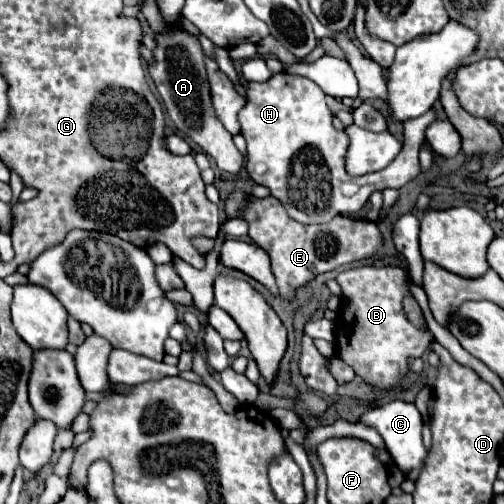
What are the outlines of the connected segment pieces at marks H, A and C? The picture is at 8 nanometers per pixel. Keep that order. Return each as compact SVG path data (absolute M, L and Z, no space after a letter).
M278 72L266 82L248 82L246 86L246 106L240 112L242 136L248 144L246 154L246 170L256 184L268 186L272 196L276 196L286 212L302 224L324 224L332 220L336 214L356 214L370 198L374 190L384 188L402 188L412 182L420 174L418 152L426 138L426 128L436 120L436 110L430 108L426 114L417 118L404 120L404 146L400 154L392 160L388 168L382 168L364 176L350 176L344 168L344 156L348 148L348 136L344 132L334 130L332 112L324 102L324 92L308 78L288 72Z
M166 32L164 36L156 36L158 48L154 52L154 64L150 66L150 76L166 104L166 110L180 132L186 134L188 140L196 142L208 156L212 156L220 170L238 174L244 166L244 156L236 150L232 142L232 134L212 116L210 106L210 88L206 80L206 68L202 60L202 46L198 38L188 32Z
M392 400L392 402L384 404L384 406L368 410L366 414L360 416L358 422L362 422L362 424L372 426L372 428L378 430L378 434L384 438L384 442L388 446L388 452L390 452L392 460L404 472L406 478L414 480L414 478L420 476L428 452L426 452L426 448L422 444L422 426L424 426L424 420L422 420L422 414L418 412L418 408L412 402Z

